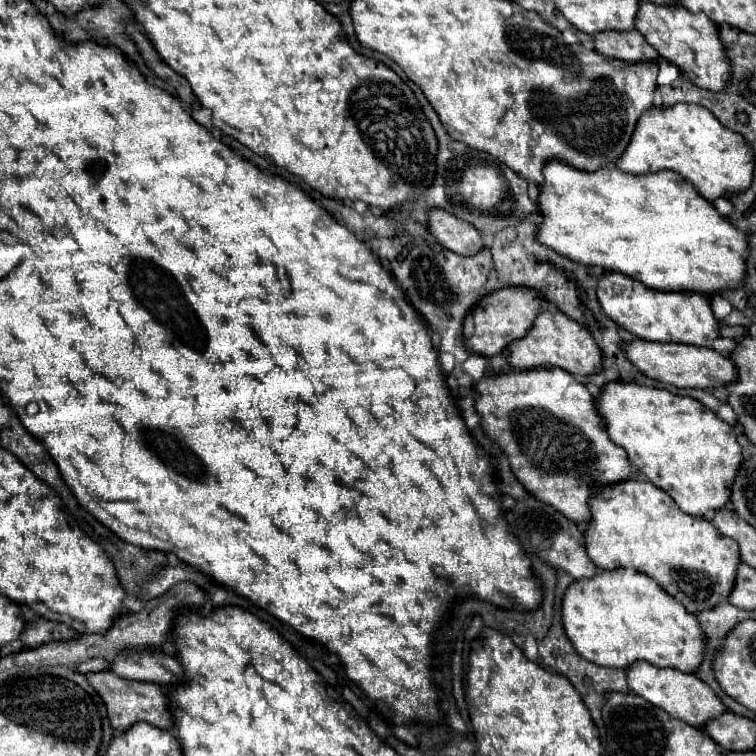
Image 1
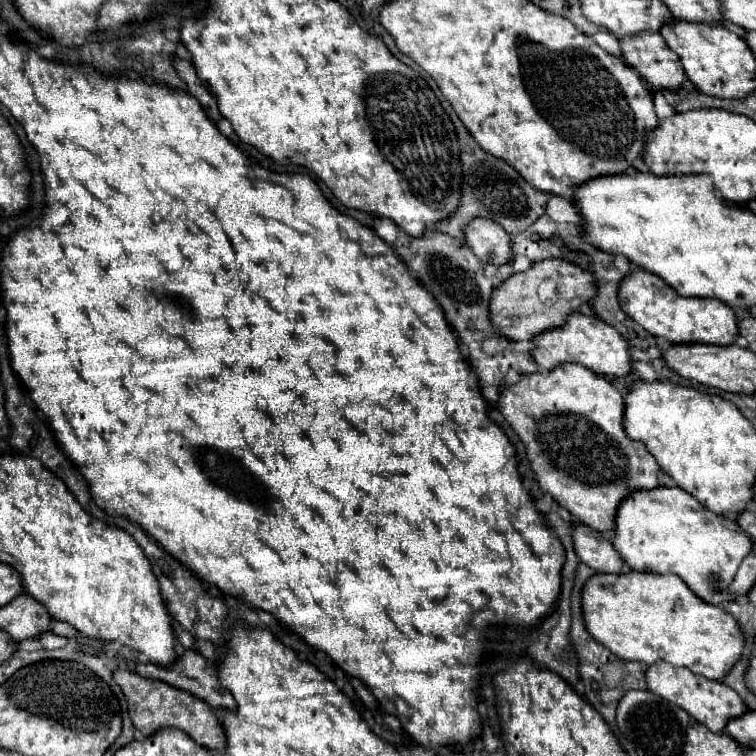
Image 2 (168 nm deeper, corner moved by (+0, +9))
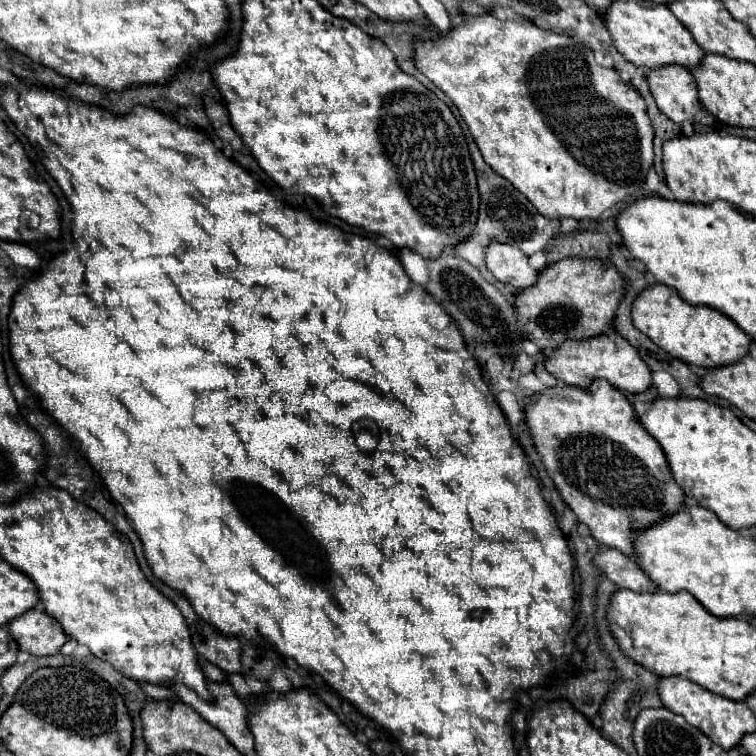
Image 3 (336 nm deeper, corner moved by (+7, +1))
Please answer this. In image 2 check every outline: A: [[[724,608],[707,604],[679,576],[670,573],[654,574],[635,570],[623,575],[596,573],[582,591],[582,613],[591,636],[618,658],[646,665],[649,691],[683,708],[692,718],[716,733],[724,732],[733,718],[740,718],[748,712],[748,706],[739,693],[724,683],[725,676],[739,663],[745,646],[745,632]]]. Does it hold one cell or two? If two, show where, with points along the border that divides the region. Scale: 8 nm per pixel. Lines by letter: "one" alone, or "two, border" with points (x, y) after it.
A: two, border (646, 667), (662, 660), (675, 666), (687, 667), (707, 678), (723, 681)

